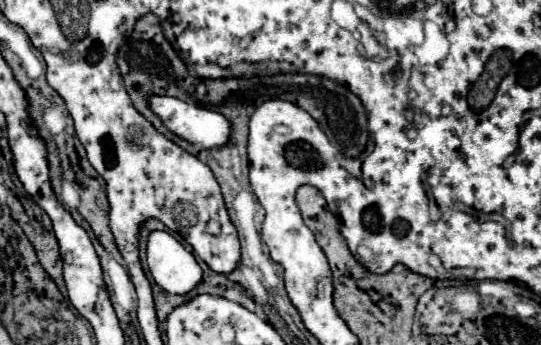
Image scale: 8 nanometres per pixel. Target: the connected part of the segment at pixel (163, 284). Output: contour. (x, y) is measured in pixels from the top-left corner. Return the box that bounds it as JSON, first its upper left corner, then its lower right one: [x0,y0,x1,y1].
[146,232,202,294]

